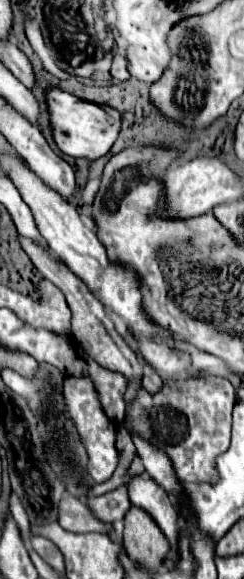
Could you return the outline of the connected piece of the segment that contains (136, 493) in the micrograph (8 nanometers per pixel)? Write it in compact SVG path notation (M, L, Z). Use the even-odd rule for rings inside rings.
M135 476L127 488L131 490L131 504L143 508L171 544L171 560L179 560L179 514L173 500L147 476Z

